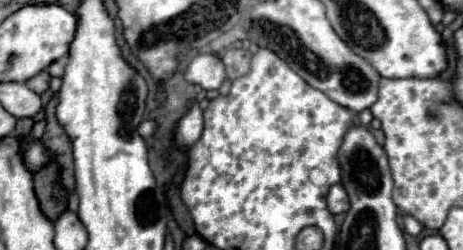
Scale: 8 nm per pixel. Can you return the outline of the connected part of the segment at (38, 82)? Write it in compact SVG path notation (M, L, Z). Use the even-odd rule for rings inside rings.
M41 71L39 75L35 75L33 79L29 79L27 81L27 85L29 85L29 89L33 89L35 93L45 93L47 89L49 89L49 79L51 79L51 75L49 75L49 71Z

